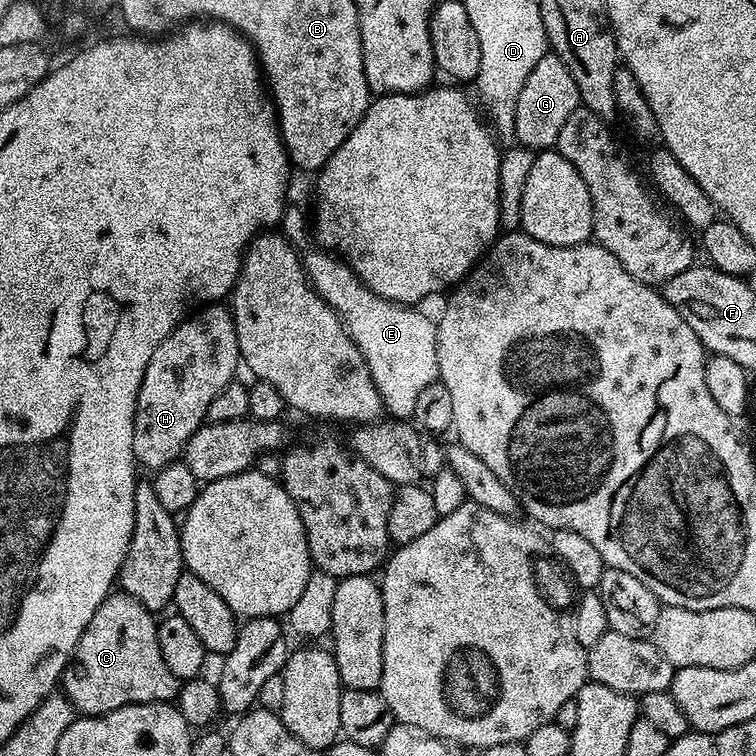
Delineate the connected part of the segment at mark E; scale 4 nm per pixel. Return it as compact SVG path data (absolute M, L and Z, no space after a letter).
M285 207L278 228L284 239L291 242L299 253L312 289L336 311L350 338L358 346L370 374L376 380L376 389L385 409L413 408L422 395L422 389L437 383L440 375L436 320L419 312L419 307L396 304L393 300L374 294L374 290L370 290L356 277L356 271L333 253L316 246L304 252L308 248L308 240L310 244L309 233L308 236L304 233L307 228L309 231L310 220L304 217L302 209Z

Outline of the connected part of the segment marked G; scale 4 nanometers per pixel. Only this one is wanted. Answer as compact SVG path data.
M546 54L538 61L538 66L530 70L530 78L526 78L526 86L522 86L522 94L518 94L518 110L514 110L514 140L519 147L530 148L533 152L547 152L555 149L558 133L570 114L581 107L578 86L574 86L574 78L570 78L570 70L554 54Z

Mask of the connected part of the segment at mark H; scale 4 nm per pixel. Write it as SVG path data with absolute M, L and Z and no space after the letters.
M212 302L201 308L204 309L197 316L189 315L181 320L178 327L156 347L154 354L150 354L146 374L142 374L142 386L134 410L134 458L141 469L159 470L177 463L183 457L190 438L208 420L210 402L222 394L227 384L237 379L236 367L239 369L242 361L231 307Z

